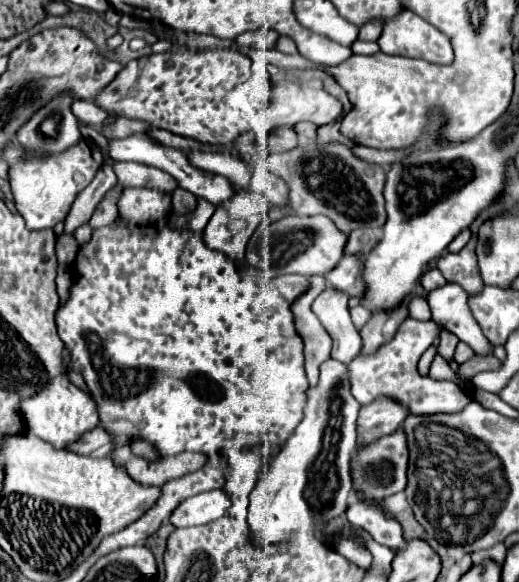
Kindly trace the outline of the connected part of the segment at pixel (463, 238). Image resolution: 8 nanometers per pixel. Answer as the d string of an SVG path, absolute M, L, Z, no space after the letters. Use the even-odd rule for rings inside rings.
M469 229L463 230L458 236L448 245L448 251L458 252L460 251L470 240L471 231Z

